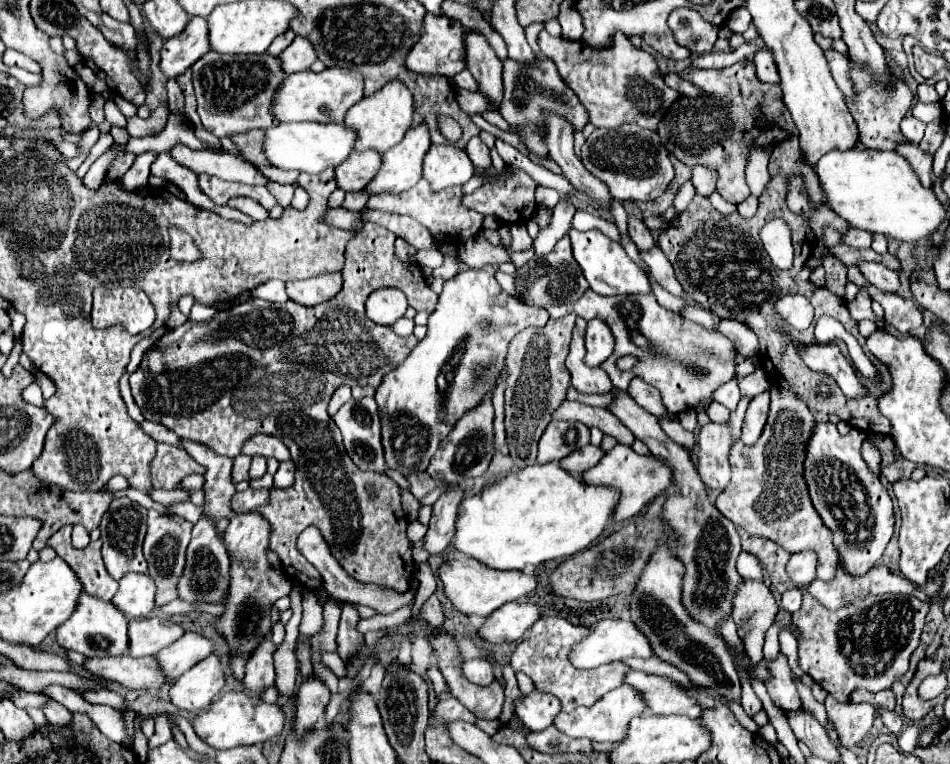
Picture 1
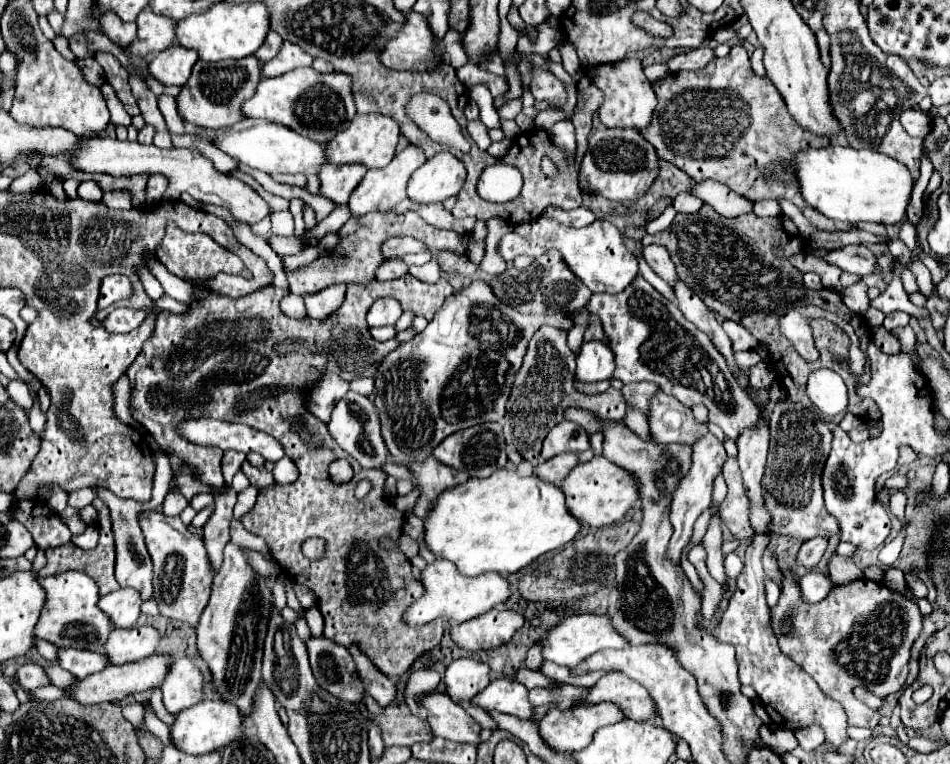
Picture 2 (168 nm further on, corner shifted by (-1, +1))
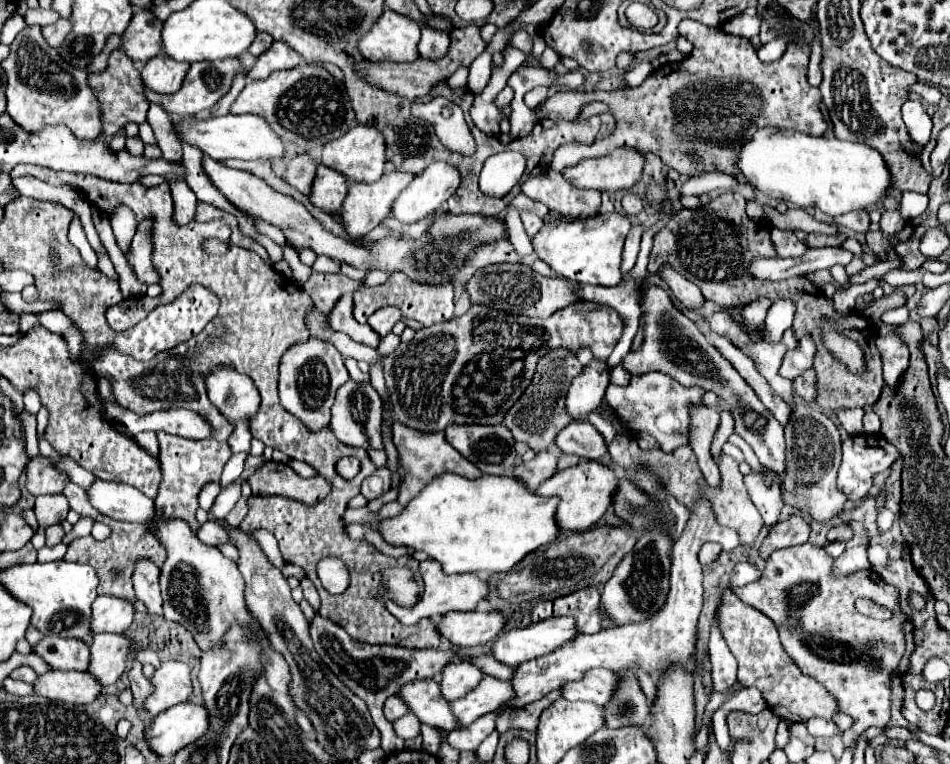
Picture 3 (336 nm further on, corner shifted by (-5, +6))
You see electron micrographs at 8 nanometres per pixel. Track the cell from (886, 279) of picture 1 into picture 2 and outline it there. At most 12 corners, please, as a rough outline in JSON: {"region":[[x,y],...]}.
{"region":[[845,245],[821,259],[859,277],[875,271],[875,253]]}

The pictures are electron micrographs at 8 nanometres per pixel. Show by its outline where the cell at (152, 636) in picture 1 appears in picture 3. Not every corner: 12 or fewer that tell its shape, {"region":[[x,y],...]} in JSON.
{"region":[[127,634],[91,638],[89,672],[103,686],[127,670],[135,640]]}

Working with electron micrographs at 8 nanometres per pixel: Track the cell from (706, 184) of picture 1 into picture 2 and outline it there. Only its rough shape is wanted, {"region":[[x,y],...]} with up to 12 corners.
{"region":[[689,193],[677,195],[673,201],[675,211],[697,213],[701,203]]}

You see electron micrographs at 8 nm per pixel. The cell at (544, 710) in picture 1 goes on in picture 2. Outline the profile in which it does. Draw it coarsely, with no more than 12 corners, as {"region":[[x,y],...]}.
{"region":[[495,679],[471,701],[485,711],[531,719],[527,687]]}

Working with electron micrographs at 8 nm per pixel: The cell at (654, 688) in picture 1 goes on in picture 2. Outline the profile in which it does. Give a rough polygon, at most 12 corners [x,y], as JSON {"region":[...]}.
{"region":[[603,675],[581,705],[615,703],[633,721],[653,721],[655,703],[639,683]]}

